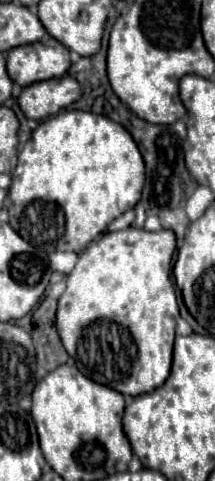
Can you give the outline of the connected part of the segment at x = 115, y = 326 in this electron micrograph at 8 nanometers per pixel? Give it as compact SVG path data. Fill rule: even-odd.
M135 206L135 211L135 221L128 229L104 233L98 241L90 243L80 253L58 251L50 255L52 271L70 273L74 269L66 279L66 291L58 299L56 313L56 329L62 337L64 349L86 377L124 395L142 395L160 387L170 373L174 327L175 337L188 336L178 333L178 327L184 321L179 313L179 306L183 307L184 301L178 288L174 293L174 285L170 281L170 263L172 255L178 249L176 233L164 227L160 231L146 231L146 219L152 215L146 215L140 206Z

